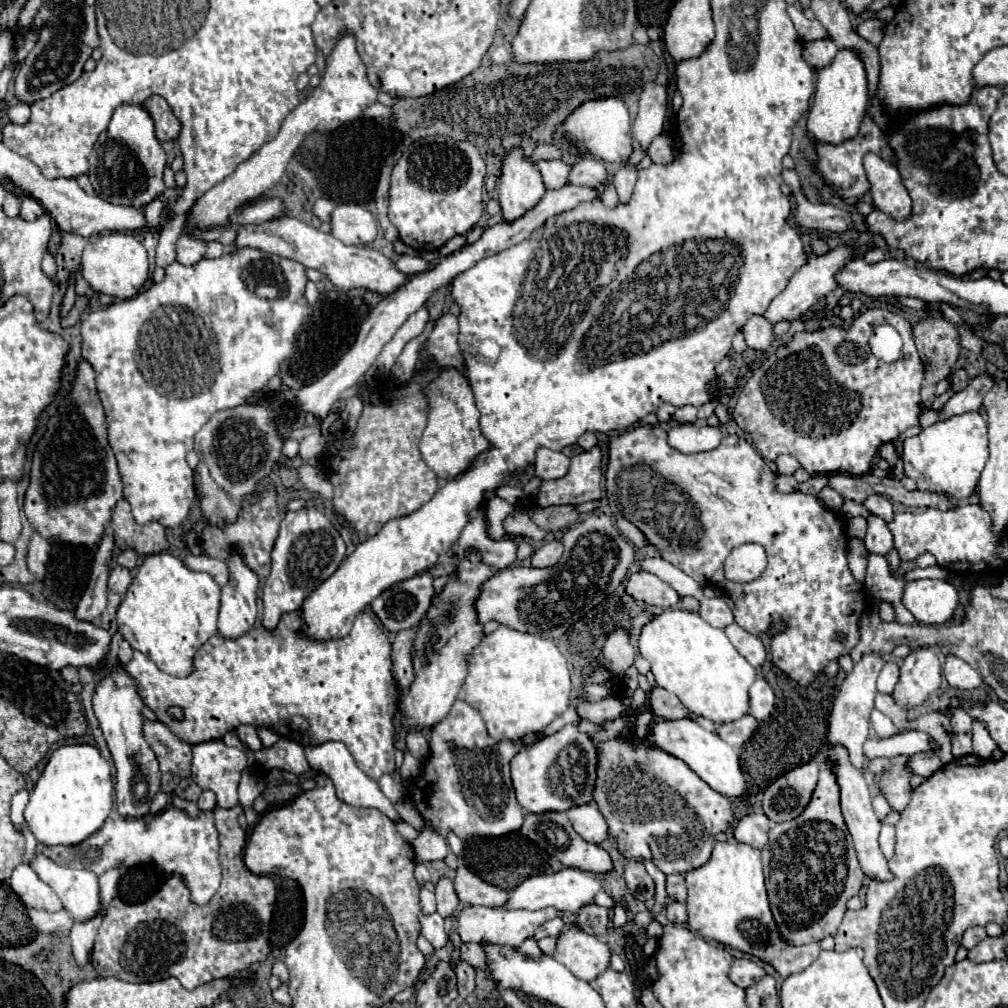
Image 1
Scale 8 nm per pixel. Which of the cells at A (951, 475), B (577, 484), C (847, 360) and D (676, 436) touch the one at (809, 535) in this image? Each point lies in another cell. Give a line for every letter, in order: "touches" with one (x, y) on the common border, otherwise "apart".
A: apart
B: touches (602, 484)
C: touches (759, 453)
D: touches (694, 452)

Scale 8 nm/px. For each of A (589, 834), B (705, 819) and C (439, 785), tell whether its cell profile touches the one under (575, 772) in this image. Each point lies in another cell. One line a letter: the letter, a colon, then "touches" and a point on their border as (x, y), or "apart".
A: touches (578, 804)
B: touches (595, 772)
C: touches (511, 779)

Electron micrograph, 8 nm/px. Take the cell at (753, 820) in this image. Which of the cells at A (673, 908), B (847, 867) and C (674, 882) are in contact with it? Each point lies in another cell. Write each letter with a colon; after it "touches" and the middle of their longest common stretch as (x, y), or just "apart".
A: apart
B: touches (768, 836)
C: apart

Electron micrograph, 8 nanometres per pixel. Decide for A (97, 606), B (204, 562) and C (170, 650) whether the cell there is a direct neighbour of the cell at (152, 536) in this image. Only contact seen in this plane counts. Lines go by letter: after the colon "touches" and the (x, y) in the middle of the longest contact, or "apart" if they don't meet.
A: touches (113, 539)
B: apart
C: touches (156, 553)

